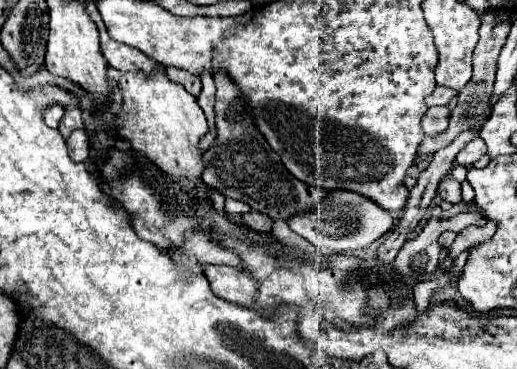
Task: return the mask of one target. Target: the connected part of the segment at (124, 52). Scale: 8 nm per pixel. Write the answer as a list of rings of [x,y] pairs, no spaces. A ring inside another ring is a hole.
[[[97,22],[97,30],[101,34],[101,52],[103,56],[109,60],[109,64],[121,72],[135,72],[135,70],[141,70],[143,74],[151,74],[154,69],[165,70],[165,67],[151,60],[151,58],[145,56],[141,51],[127,46],[127,44],[121,44],[117,40],[113,40],[109,34],[107,34],[107,28],[105,24]]]

